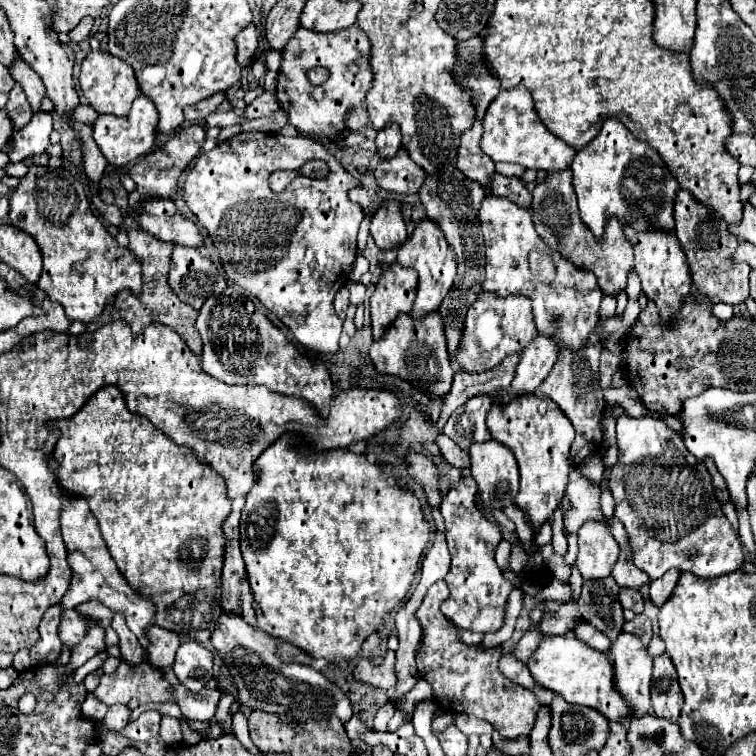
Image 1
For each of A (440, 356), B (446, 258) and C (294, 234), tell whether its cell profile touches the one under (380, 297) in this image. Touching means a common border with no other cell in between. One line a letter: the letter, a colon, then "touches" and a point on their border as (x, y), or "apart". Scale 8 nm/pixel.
A: touches (390, 324)
B: touches (417, 281)
C: apart

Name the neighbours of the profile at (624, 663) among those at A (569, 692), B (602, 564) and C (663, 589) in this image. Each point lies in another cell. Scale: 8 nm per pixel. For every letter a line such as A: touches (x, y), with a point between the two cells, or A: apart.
A: touches (615, 687)
B: apart
C: apart

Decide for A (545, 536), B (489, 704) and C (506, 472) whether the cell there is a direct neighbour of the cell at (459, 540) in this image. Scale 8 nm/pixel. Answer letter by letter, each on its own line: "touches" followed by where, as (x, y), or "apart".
A: apart
B: touches (445, 601)
C: touches (475, 484)

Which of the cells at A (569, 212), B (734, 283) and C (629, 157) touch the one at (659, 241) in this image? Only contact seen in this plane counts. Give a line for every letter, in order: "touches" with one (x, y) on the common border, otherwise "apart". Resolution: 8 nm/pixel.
A: touches (630, 243)
B: touches (684, 255)
C: touches (646, 229)

